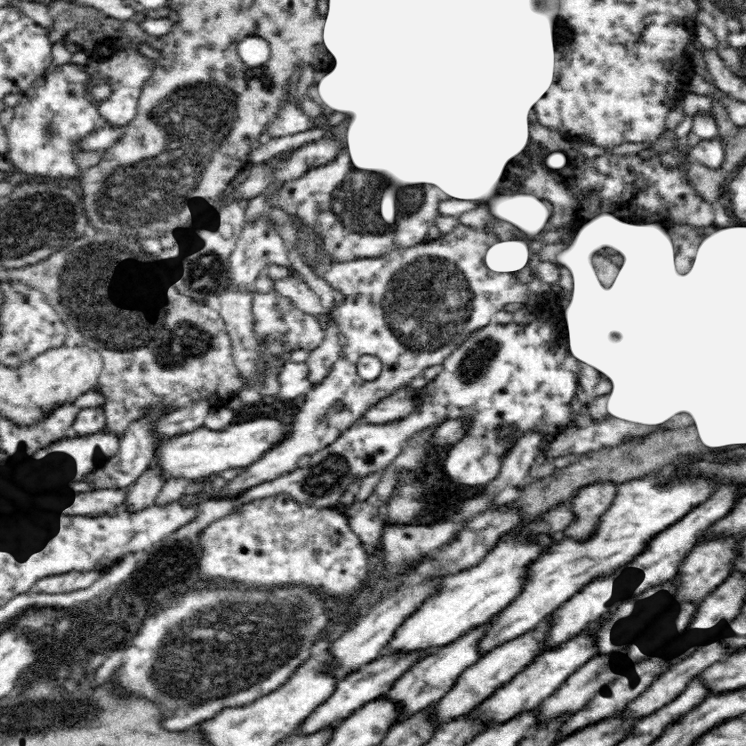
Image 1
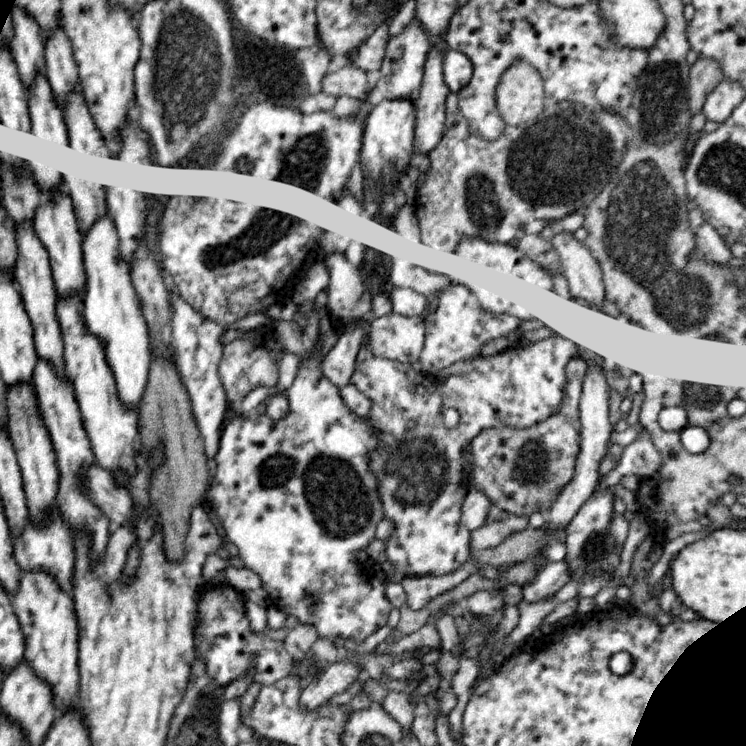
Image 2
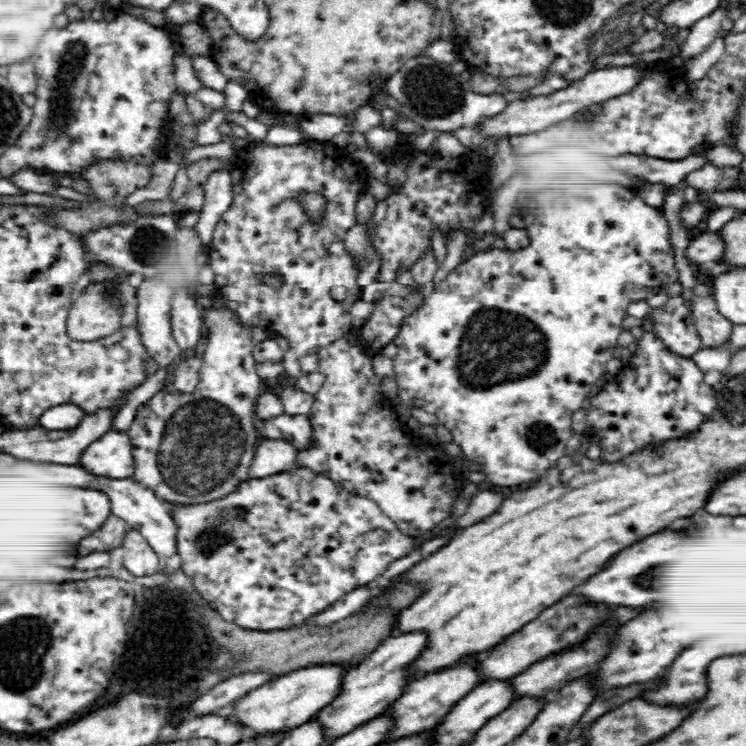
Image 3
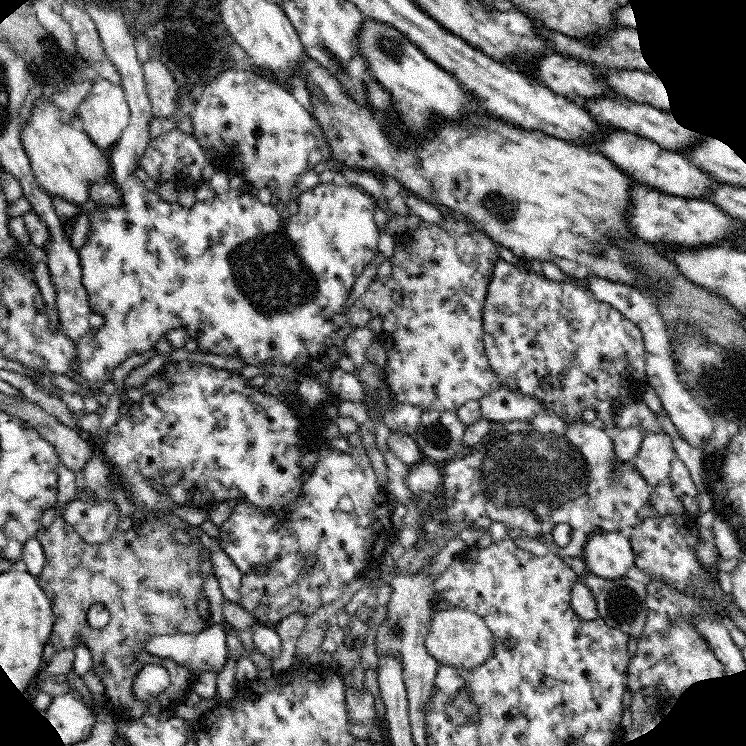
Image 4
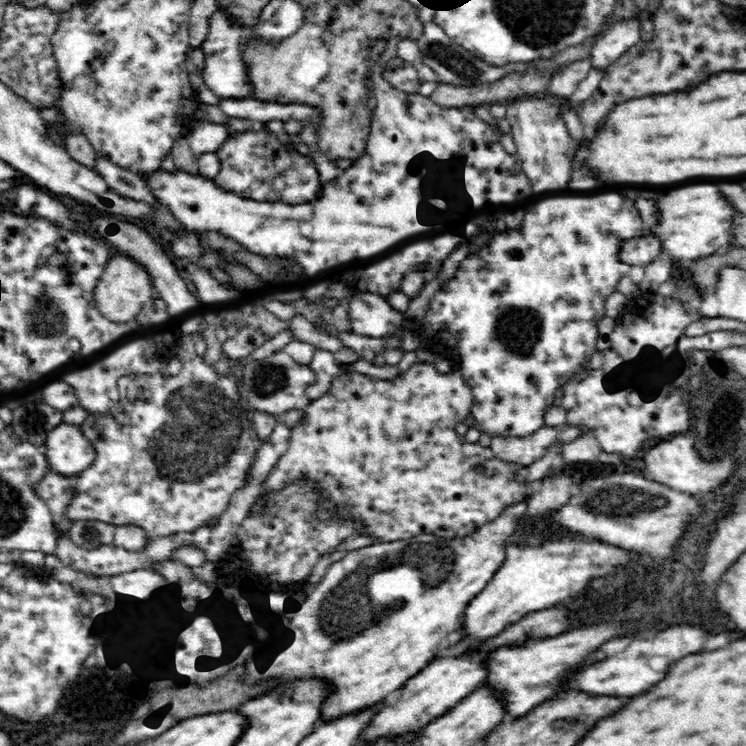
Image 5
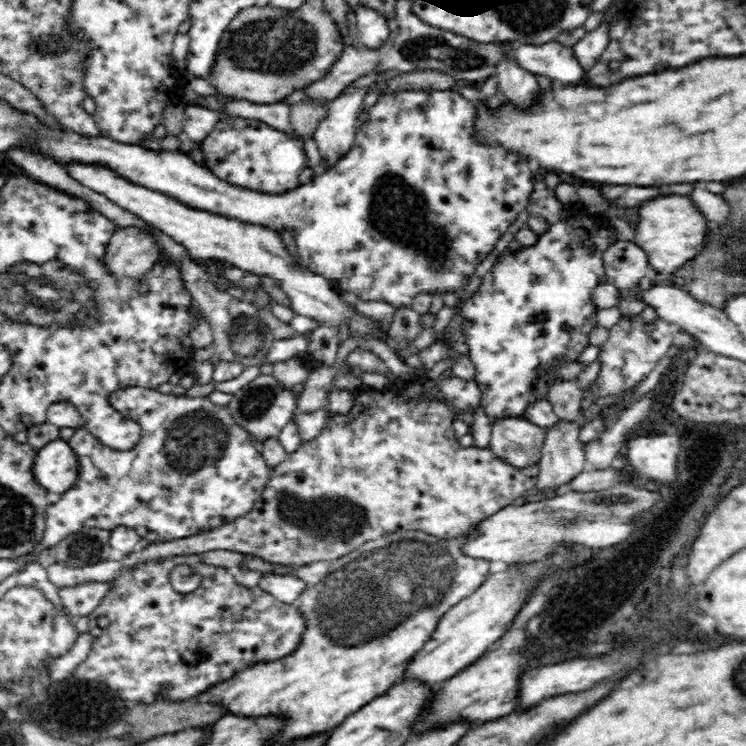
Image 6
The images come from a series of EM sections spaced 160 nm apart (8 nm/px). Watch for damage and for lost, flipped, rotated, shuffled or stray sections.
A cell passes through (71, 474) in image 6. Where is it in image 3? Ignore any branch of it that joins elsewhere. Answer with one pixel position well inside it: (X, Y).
(111, 456)

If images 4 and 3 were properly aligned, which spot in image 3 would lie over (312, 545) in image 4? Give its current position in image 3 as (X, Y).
(267, 224)

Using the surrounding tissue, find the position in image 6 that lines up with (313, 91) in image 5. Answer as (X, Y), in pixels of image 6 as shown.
(311, 84)

